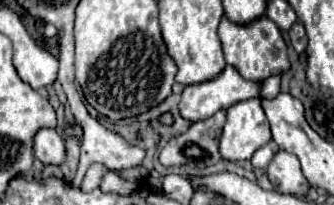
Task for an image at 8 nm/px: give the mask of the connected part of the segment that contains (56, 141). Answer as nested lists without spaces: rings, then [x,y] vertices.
[[[41,129],[35,135],[35,157],[43,165],[63,165],[67,159],[67,147],[63,137],[55,129]]]

